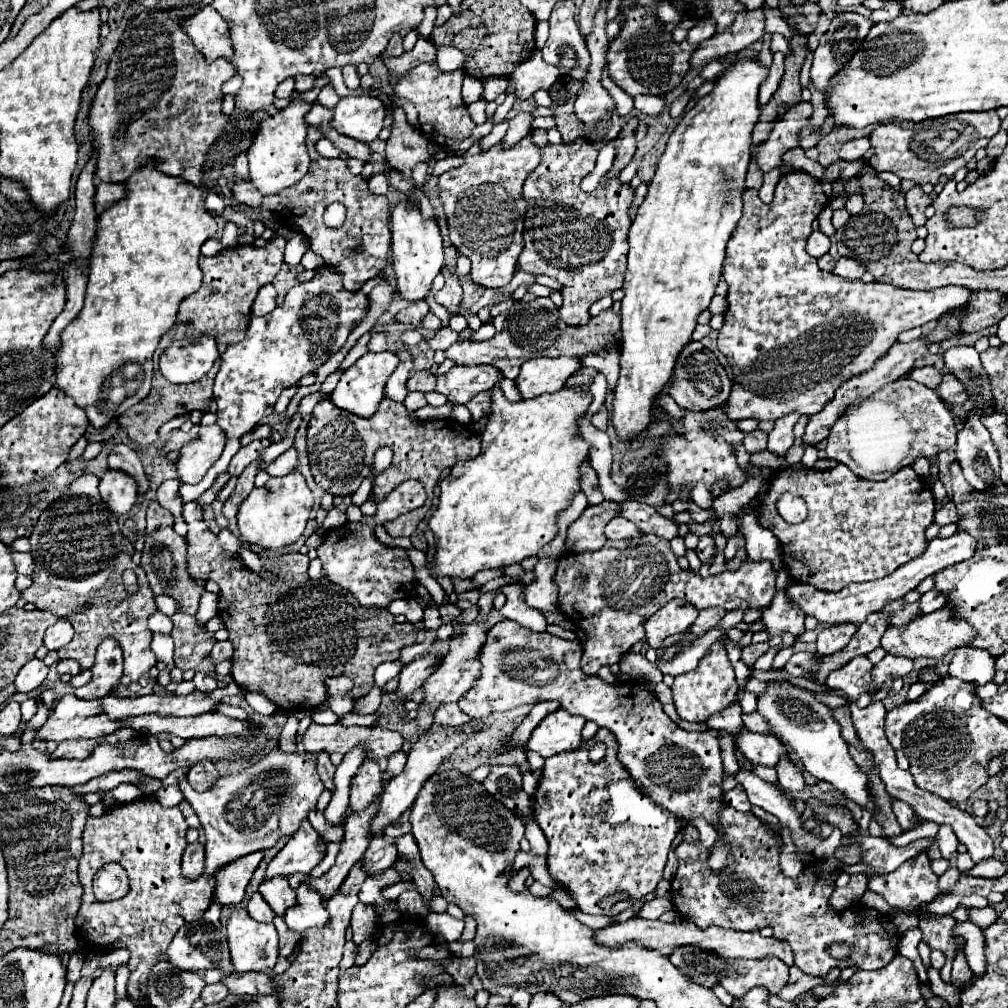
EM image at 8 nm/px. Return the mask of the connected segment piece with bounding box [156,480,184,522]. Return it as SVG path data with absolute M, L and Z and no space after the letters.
M166 480L166 482L162 482L158 486L156 500L158 500L160 506L168 508L178 518L178 522L184 522L182 520L182 502L180 502L180 496L178 496L178 486L180 486L178 480Z

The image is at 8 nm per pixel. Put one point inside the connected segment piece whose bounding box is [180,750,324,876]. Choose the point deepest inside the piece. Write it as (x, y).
(244, 812)

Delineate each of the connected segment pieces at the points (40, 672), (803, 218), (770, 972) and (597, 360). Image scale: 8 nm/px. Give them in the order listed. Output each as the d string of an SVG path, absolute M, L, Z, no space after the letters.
M32 658L28 664L22 666L22 670L18 672L18 676L14 680L16 692L32 692L32 690L36 690L44 682L46 674L48 674L48 666L42 660Z
M792 170L782 176L770 204L758 198L758 190L744 190L742 200L744 216L728 240L722 266L722 280L728 284L728 308L724 312L724 326L718 332L718 348L730 366L738 368L732 370L736 386L732 386L730 398L726 400L728 418L776 420L790 412L820 412L834 398L836 388L868 372L894 346L900 332L938 320L948 310L964 306L974 294L964 286L942 286L918 292L880 282L864 284L820 270L816 258L808 256L804 246L808 234L812 234L812 222L828 206L828 196L820 188L820 180L808 172Z
M776 956L736 960L732 967L720 972L720 984L734 998L742 997L756 986L765 986L772 994L778 994L789 980L790 968Z
M600 352L600 354L590 354L582 358L582 366L592 366L600 370L600 374L606 376L610 390L616 388L618 374L620 374L620 354L618 352Z

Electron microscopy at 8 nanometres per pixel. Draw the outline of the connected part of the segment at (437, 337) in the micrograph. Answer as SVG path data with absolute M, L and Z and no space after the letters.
M440 328L434 334L434 338L426 340L426 344L430 350L448 350L456 340L458 340L458 332L450 330L450 328Z

